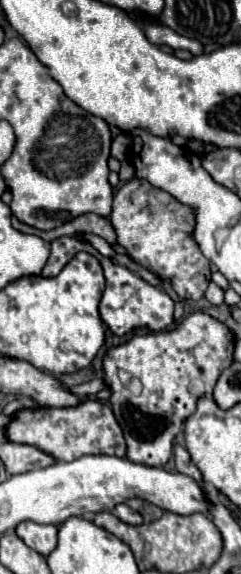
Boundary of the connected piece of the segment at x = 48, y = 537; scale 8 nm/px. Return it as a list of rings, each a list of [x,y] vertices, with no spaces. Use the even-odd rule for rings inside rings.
[[[22,522],[16,526],[16,534],[24,540],[26,546],[36,550],[42,556],[48,556],[58,544],[58,528],[36,524],[36,522]]]

